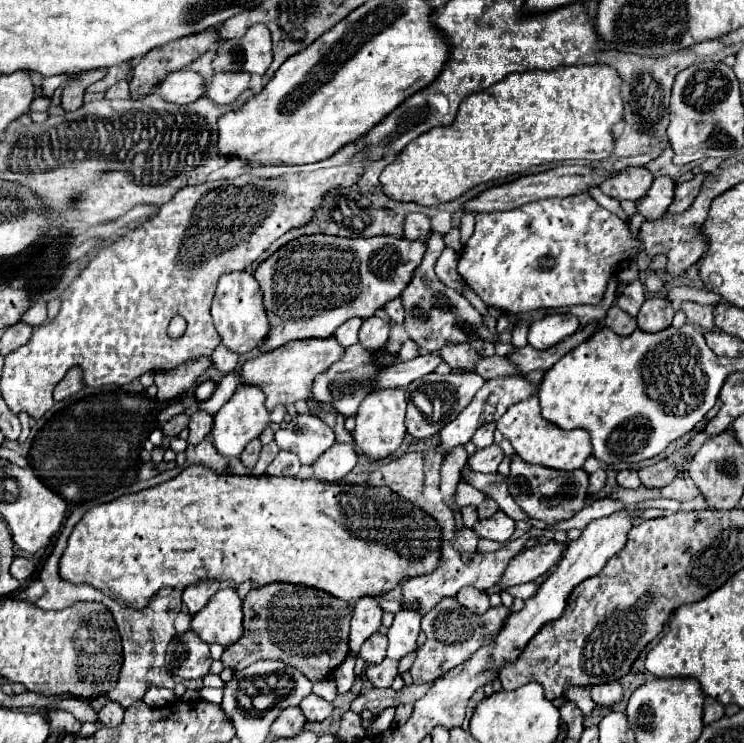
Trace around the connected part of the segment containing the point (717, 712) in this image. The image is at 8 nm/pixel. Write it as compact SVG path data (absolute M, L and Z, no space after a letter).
M705 698L705 708L703 708L703 722L705 724L711 724L711 722L717 722L721 716L725 714L723 710L723 704L719 704L715 698Z

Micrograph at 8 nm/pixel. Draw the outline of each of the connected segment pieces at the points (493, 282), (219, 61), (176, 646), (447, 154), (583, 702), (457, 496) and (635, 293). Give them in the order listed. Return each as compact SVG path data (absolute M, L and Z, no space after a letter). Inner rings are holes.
M587 192L565 198L529 202L509 212L477 214L475 232L459 258L459 274L475 294L501 312L531 312L537 308L563 308L575 304L599 304L607 289L611 270L639 252L639 240L629 236L627 222L601 208Z
M255 24L245 36L223 40L213 58L215 72L265 74L271 64L271 34L267 26Z
M191 630L175 636L169 642L165 666L173 676L183 680L203 678L209 672L211 662L209 644L203 644L203 640L199 640L199 636L195 636Z
M607 64L561 66L549 72L531 70L523 74L509 74L499 84L467 96L461 102L453 124L431 128L423 136L409 142L395 162L381 172L383 192L393 200L435 206L459 198L463 192L481 182L525 172L531 166L563 160L609 158L615 150L613 126L623 120L625 112L621 84L623 80L619 72Z
M567 686L563 690L563 696L569 698L571 702L575 702L585 716L589 716L595 706L595 702L591 700L591 694L589 694L589 686Z
M459 482L457 484L457 492L453 494L453 504L457 508L463 508L463 506L479 506L481 502L485 500L485 494L479 492L477 488L473 488L471 484L467 482Z
M639 280L623 286L621 294L617 296L617 306L631 316L637 316L643 302L645 302L645 288Z

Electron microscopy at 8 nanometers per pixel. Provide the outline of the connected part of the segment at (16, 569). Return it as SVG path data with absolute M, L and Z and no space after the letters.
M15 556L13 564L11 564L11 574L13 574L19 582L29 580L29 578L35 574L35 564L33 564L29 558L25 558L25 556Z

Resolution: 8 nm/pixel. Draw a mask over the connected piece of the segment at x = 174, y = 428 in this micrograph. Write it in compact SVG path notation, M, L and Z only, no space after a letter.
M177 414L167 424L163 424L161 428L163 428L165 434L179 434L183 428L187 428L187 424L189 424L189 416L187 414Z

